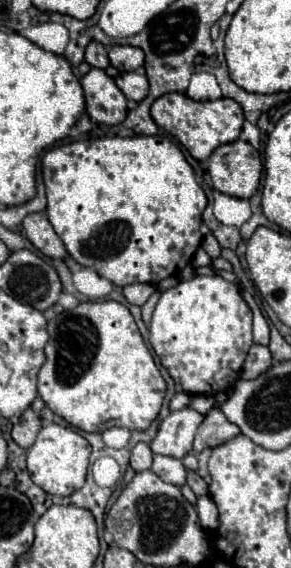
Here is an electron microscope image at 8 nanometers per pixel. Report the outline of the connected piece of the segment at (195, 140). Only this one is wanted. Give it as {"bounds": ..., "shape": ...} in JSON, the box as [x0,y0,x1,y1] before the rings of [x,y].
{"bounds":[150,92,244,160],"shape":[[[170,92],[170,94],[160,96],[152,104],[150,114],[160,128],[164,128],[166,132],[170,132],[172,136],[178,138],[180,144],[196,160],[206,160],[218,146],[238,140],[238,136],[242,132],[242,122],[244,122],[242,106],[238,102],[234,102],[232,98],[220,98],[220,100],[212,100],[212,102],[196,102],[196,100],[190,100],[182,92]]]}

